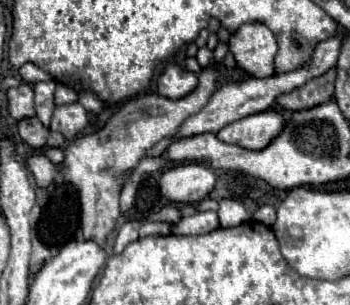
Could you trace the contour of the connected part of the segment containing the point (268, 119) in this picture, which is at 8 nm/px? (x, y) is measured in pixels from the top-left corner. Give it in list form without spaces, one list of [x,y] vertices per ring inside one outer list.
[[[261,111],[225,125],[217,137],[243,149],[263,149],[283,129],[285,121],[277,111]]]

